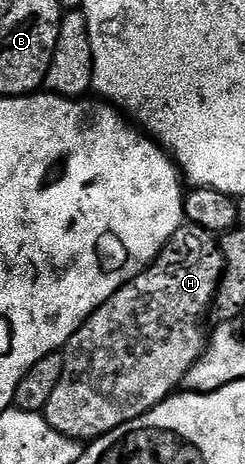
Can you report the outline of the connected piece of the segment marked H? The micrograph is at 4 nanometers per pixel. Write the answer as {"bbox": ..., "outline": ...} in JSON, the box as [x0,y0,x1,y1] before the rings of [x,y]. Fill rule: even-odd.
{"bbox":[43,223,225,443],"outline":[[[187,223],[181,225],[180,230],[164,244],[164,250],[153,259],[151,265],[142,270],[134,279],[127,281],[114,295],[110,295],[110,299],[106,299],[106,303],[102,303],[102,307],[98,307],[93,311],[82,323],[80,330],[64,345],[62,350],[64,354],[62,379],[58,379],[58,388],[54,391],[54,395],[50,395],[50,400],[47,401],[44,408],[43,414],[46,423],[50,423],[50,427],[54,427],[54,431],[58,431],[70,439],[81,443],[91,443],[97,437],[106,435],[142,415],[146,415],[151,409],[163,403],[167,397],[173,396],[183,386],[190,367],[194,367],[194,363],[198,363],[198,359],[204,354],[206,348],[204,317],[206,321],[212,308],[212,301],[216,297],[216,292],[220,286],[220,281],[224,277],[225,268],[224,254],[221,253],[217,238],[213,234],[206,232],[205,229],[197,225]]]}

